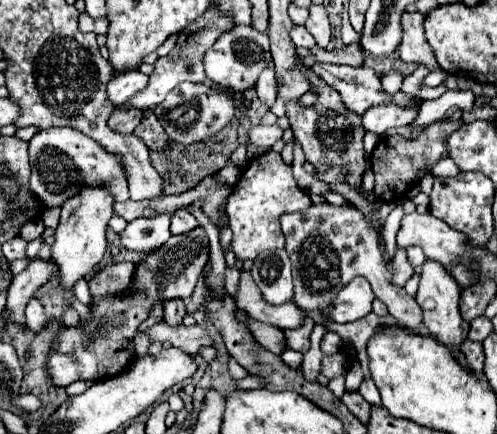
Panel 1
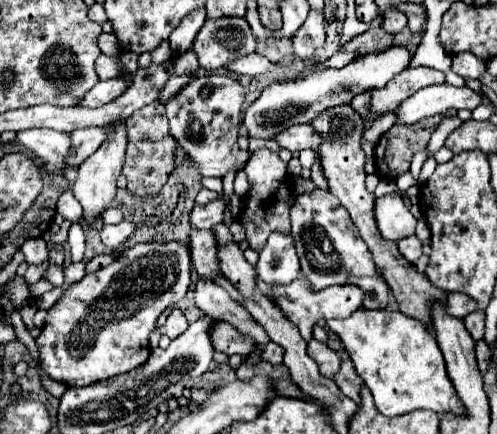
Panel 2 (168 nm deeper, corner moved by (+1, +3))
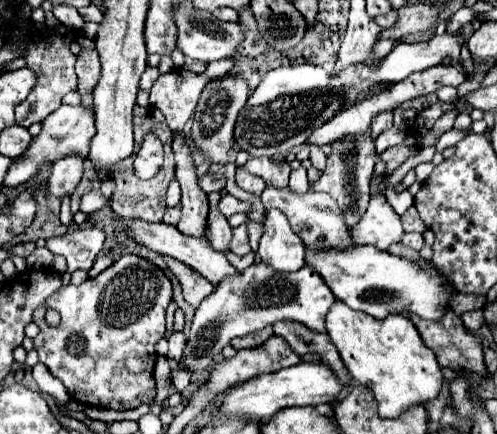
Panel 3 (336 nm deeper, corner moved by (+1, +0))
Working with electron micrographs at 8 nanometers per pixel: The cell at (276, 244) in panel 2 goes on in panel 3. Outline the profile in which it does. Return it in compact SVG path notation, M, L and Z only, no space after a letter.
M269 210L265 216L265 232L259 240L259 256L265 264L279 272L295 272L305 266L305 246L293 232L281 210Z

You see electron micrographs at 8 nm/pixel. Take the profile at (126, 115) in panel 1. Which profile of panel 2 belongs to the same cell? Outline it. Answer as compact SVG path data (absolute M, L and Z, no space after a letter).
M103 125L103 127L87 127L87 129L77 129L71 133L71 143L73 143L73 149L67 157L69 165L73 167L79 167L89 155L93 155L97 151L97 147L105 141L109 133L109 125Z

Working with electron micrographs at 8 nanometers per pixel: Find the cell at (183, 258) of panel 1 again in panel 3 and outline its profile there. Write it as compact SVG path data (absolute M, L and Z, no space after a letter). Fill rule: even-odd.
M133 254L121 256L97 278L85 280L81 286L69 284L59 288L53 296L49 296L49 300L45 300L41 308L37 308L33 322L39 326L39 334L33 338L33 344L39 354L39 362L65 384L71 400L77 400L79 404L113 410L133 410L141 404L151 404L155 398L155 344L165 336L165 312L171 296L173 286L169 278L155 268L153 262ZM47 308L53 308L61 314L61 324L57 328L41 324L43 310Z

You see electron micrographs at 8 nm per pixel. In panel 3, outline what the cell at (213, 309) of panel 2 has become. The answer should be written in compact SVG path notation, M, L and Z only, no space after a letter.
M163 256L163 260L167 262L167 268L177 276L183 288L185 302L191 304L193 308L197 308L203 302L203 298L213 292L213 284L209 284L199 272L193 272L193 268L189 268L187 264L181 264L179 260L173 260L171 256Z

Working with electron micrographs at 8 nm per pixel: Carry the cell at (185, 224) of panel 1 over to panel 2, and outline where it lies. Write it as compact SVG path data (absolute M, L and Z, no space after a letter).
M215 199L209 205L195 205L193 213L189 213L189 227L191 229L211 229L213 225L221 223L223 209L225 209L223 199Z

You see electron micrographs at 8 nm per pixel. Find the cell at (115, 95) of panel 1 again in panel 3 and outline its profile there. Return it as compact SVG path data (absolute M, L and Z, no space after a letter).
M61 106L57 108L57 112L51 112L43 122L41 122L41 132L31 140L27 152L23 152L19 158L13 158L5 178L3 178L3 186L5 188L17 188L27 184L31 178L35 178L39 174L39 170L47 164L53 164L65 156L79 156L79 158L87 158L89 154L89 140L95 136L95 116L91 110L87 110L85 106Z

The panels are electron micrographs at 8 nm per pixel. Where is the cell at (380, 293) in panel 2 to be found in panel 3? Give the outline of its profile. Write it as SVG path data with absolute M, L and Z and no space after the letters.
M353 246L345 250L305 250L307 266L315 268L331 292L353 310L363 310L375 318L389 314L417 314L425 320L441 320L451 308L451 298L457 290L441 276L431 260L411 262L373 246Z

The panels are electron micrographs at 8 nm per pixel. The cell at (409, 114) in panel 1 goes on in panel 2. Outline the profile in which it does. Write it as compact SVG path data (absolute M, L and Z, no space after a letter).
M449 83L425 87L393 111L397 123L415 125L433 115L445 115L449 109L475 109L481 103L481 95L469 87L453 87Z

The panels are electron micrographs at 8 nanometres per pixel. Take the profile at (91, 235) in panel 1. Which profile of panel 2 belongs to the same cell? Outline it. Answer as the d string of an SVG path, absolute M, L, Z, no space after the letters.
M115 121L113 123L115 129L113 133L107 135L107 139L103 141L103 145L91 155L87 157L79 169L77 169L77 181L73 183L73 197L81 203L83 207L83 223L87 227L93 227L99 219L99 215L111 205L111 201L115 199L115 191L117 191L117 177L121 173L123 161L125 161L125 143L127 143L127 135L125 135L125 125L123 121Z

